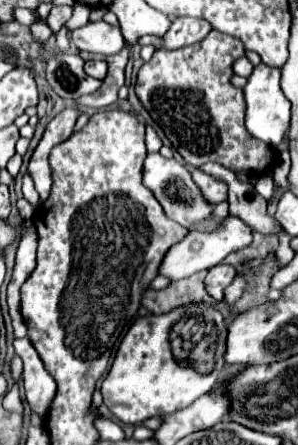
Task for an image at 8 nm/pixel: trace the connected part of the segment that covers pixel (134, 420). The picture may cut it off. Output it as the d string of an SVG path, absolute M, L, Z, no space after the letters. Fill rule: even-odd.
M200 301L180 305L162 315L138 317L124 335L102 383L106 407L116 419L132 425L188 407L218 381L224 369L226 333L222 313ZM174 349L178 353L174 353Z

